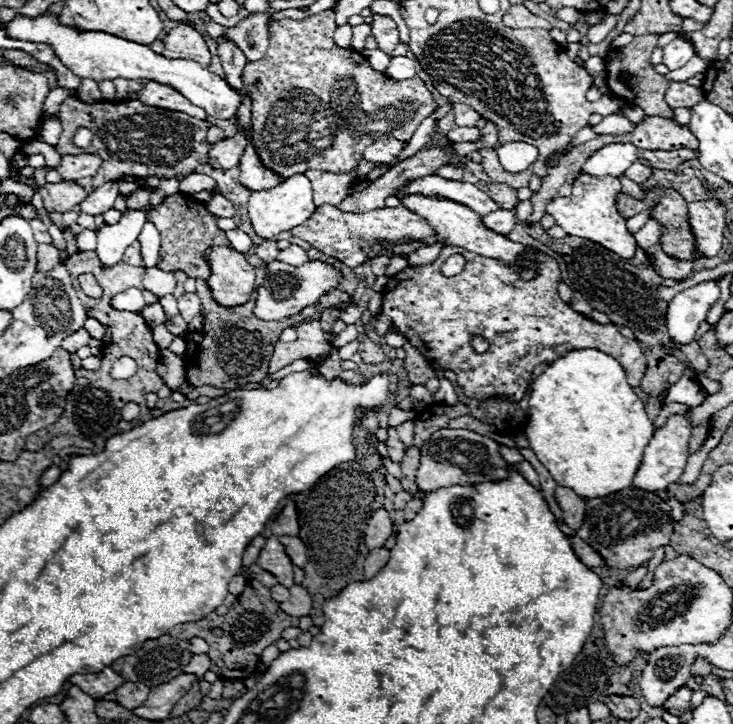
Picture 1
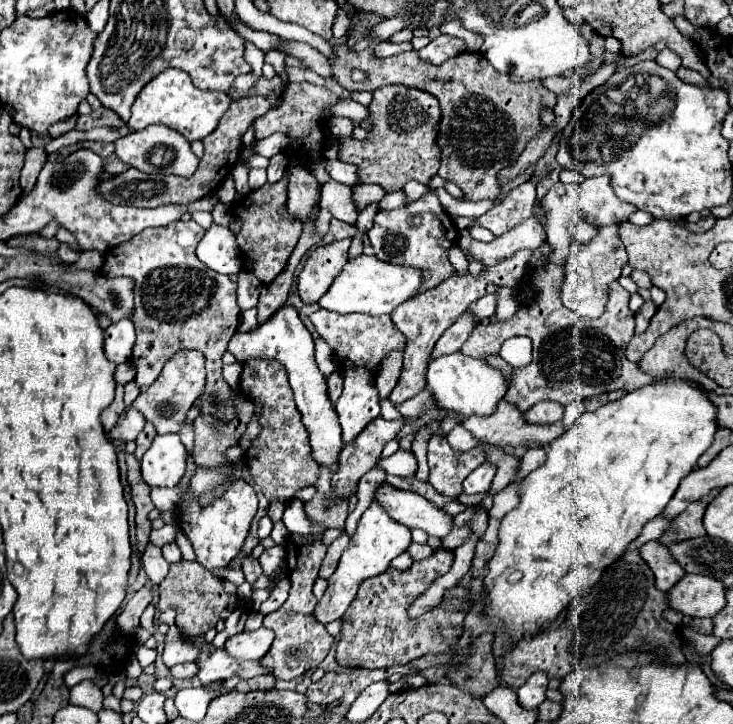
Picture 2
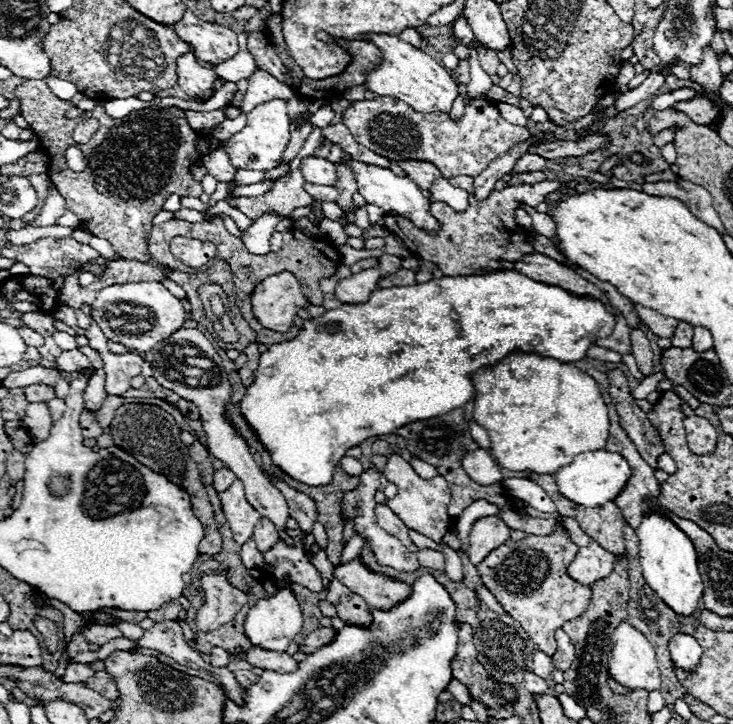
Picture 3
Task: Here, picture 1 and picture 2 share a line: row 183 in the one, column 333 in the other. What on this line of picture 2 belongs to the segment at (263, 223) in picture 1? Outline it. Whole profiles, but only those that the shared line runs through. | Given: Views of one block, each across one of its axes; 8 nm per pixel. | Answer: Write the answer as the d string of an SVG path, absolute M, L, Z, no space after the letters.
M358 256L348 260L344 270L334 278L330 290L320 298L320 306L334 312L364 312L370 316L392 314L396 306L414 298L424 284L424 272L412 266L380 262L376 256Z

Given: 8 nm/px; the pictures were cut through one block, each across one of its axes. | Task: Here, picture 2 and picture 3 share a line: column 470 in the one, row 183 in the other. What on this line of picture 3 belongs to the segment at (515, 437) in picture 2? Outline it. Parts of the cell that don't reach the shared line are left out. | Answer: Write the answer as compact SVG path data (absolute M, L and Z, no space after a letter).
M404 160L400 162L400 168L408 174L408 178L412 178L422 190L430 190L432 182L436 178L440 178L440 170L430 164L430 162L418 162L418 160Z

